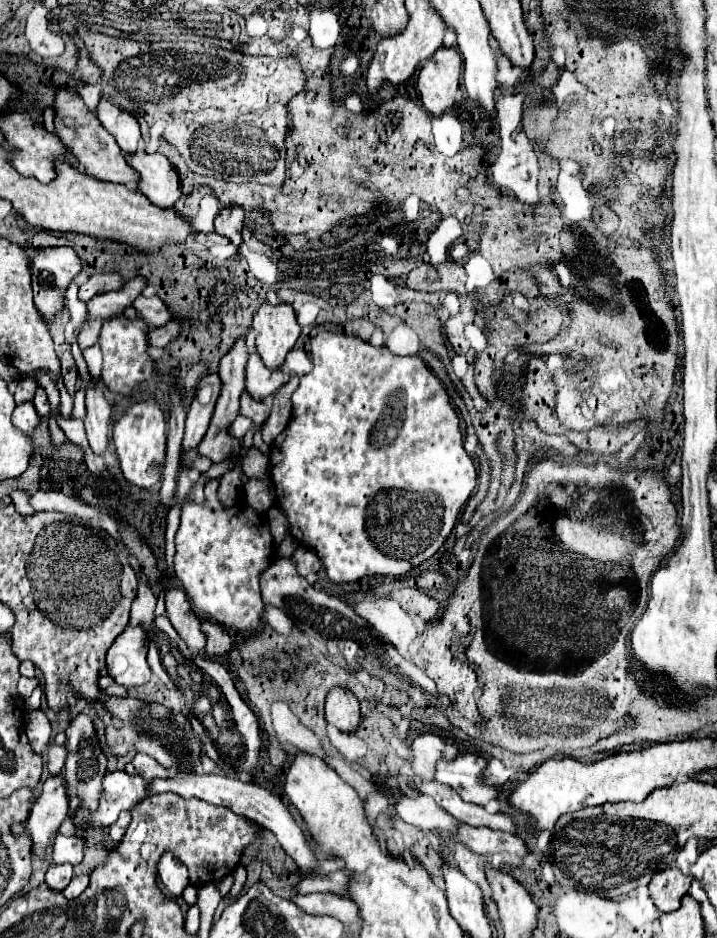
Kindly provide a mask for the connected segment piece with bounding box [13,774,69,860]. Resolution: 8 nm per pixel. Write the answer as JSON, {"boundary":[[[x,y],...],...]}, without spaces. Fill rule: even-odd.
{"boundary":[[[63,774],[49,776],[43,782],[43,794],[35,800],[25,824],[15,824],[13,832],[29,832],[33,840],[33,858],[45,860],[49,846],[69,812],[69,798]]]}

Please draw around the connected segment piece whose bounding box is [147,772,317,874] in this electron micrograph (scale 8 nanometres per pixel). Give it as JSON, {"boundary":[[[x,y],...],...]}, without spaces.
{"boundary":[[[179,772],[179,774],[175,774],[175,778],[151,780],[151,784],[147,786],[147,794],[149,796],[151,794],[163,794],[163,792],[175,792],[175,794],[179,794],[183,798],[199,798],[199,800],[209,802],[213,806],[231,808],[235,814],[255,820],[259,826],[263,826],[265,830],[269,830],[269,832],[275,834],[275,838],[279,840],[279,844],[283,846],[283,850],[289,856],[295,858],[297,866],[305,874],[311,874],[311,872],[317,870],[317,858],[311,852],[307,836],[301,832],[299,824],[293,820],[293,816],[289,814],[289,810],[285,808],[285,804],[275,794],[271,794],[269,790],[265,790],[265,788],[261,788],[257,784],[233,780],[233,778],[227,778],[227,776],[215,776],[215,774],[201,774],[201,776],[197,776],[197,774],[191,774],[191,772]]]}

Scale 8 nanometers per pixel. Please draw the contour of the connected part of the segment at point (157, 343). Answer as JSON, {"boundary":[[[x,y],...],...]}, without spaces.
{"boundary":[[[177,320],[167,322],[163,328],[149,328],[147,330],[147,340],[149,340],[149,346],[153,346],[153,348],[163,348],[169,342],[173,342],[177,336],[179,336],[179,322]]]}

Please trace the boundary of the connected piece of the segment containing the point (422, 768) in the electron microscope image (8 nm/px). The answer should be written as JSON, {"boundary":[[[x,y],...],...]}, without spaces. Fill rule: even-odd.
{"boundary":[[[421,734],[411,742],[411,768],[421,778],[431,780],[431,766],[439,758],[455,758],[459,750],[451,744],[445,744],[435,734]]]}

